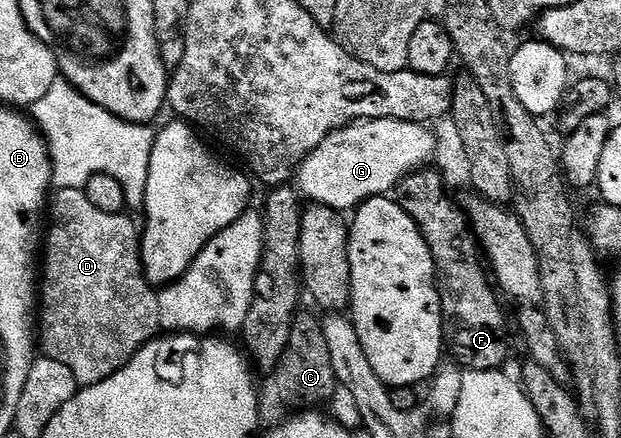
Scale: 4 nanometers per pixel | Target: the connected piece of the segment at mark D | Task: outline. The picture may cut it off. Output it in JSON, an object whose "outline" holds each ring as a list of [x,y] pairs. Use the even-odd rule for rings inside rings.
{"outline":[[[57,189],[55,194],[50,202],[52,227],[48,230],[48,247],[42,250],[44,282],[42,278],[38,290],[38,346],[44,349],[43,357],[66,364],[81,387],[93,386],[114,376],[114,372],[161,333],[160,295],[144,275],[144,264],[140,261],[141,235],[137,223],[135,226],[127,213],[111,214],[94,208],[83,189]]]}

